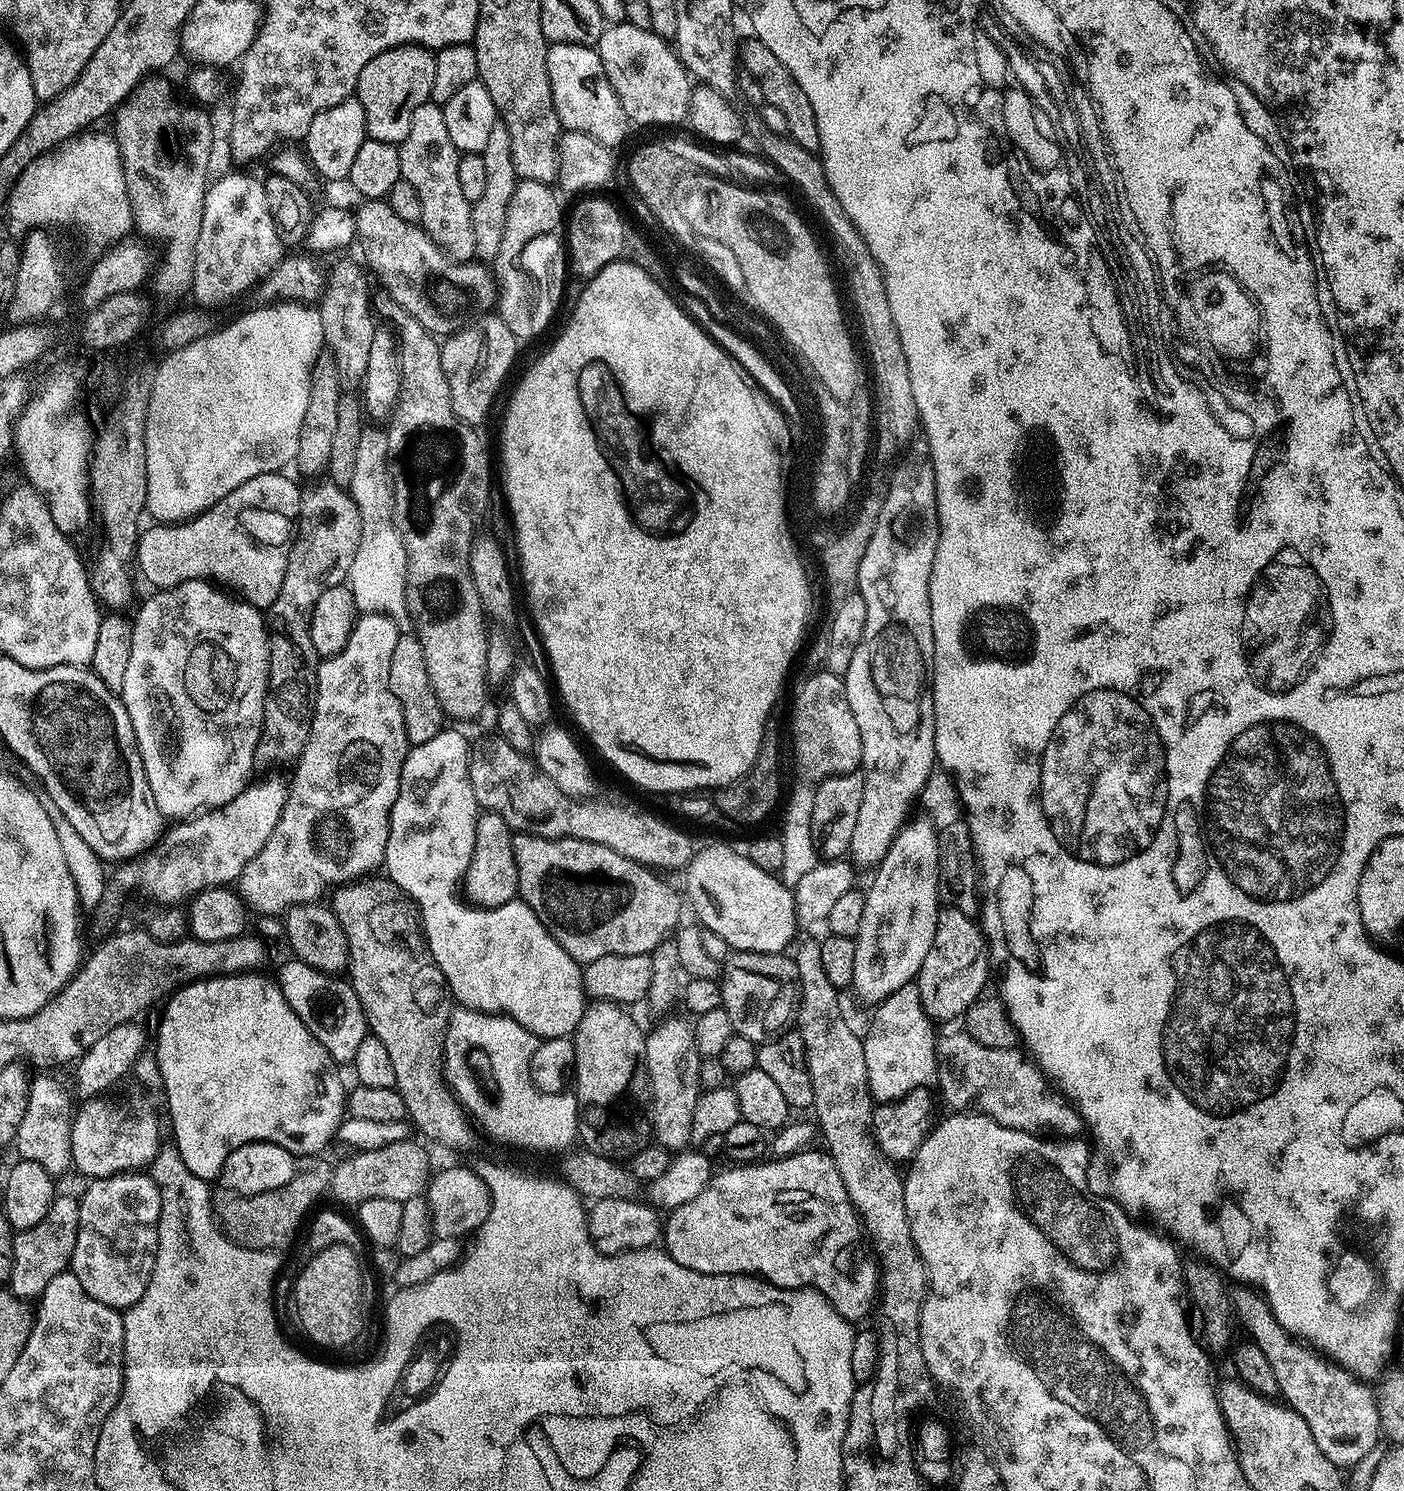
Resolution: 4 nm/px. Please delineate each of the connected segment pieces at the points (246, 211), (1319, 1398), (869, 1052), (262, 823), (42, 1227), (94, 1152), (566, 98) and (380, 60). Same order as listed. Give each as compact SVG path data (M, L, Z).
M228 172L211 181L208 192L204 196L202 210L202 230L198 234L198 246L194 258L194 278L190 287L190 295L201 308L219 309L219 304L228 304L236 300L244 291L255 289L261 280L266 279L273 268L284 259L286 245L280 241L278 230L274 226L274 218L270 218L270 206L267 205L264 180L255 180L244 172Z
M1234 1284L1227 1293L1235 1321L1242 1324L1251 1343L1258 1346L1269 1360L1281 1399L1310 1427L1314 1442L1318 1442L1318 1450L1322 1450L1322 1454L1326 1454L1326 1458L1341 1470L1362 1463L1371 1454L1376 1439L1380 1440L1382 1436L1375 1391L1371 1387L1368 1389L1363 1379L1286 1331L1274 1318L1272 1308L1259 1289Z
M915 983L894 990L875 1005L876 1013L863 1033L868 1089L876 1102L891 1102L910 1090L931 1085L938 1076L938 1032L922 1006Z
M268 776L264 784L256 783L249 783L242 794L238 794L238 798L226 802L221 808L210 808L207 812L173 823L163 833L159 844L151 851L152 858L145 861L142 868L143 883L146 886L148 883L148 892L152 895L149 897L155 903L179 905L181 902L191 901L204 888L228 886L239 881L242 870L246 870L248 863L266 846L266 838L270 838L274 826L278 826L280 815L288 801L290 788L282 777Z
M57 1195L56 1200L46 1210L46 1218L38 1226L16 1232L12 1237L12 1273L7 1282L13 1297L39 1298L50 1286L50 1278L69 1271L69 1264L74 1254L74 1244L78 1237L79 1199L74 1195Z
M130 1092L122 1098L110 1097L83 1101L73 1113L73 1169L90 1180L143 1171L151 1167L162 1147L158 1116L146 1095Z
M553 44L548 49L546 70L550 74L550 94L561 129L590 134L602 146L619 149L630 124L610 86L610 78L606 78L606 70L602 70L599 51L587 44Z
M404 44L400 48L386 50L366 62L362 74L358 74L354 99L362 102L362 110L366 114L367 139L399 146L406 134L410 134L414 110L432 99L435 61L435 55L429 49Z

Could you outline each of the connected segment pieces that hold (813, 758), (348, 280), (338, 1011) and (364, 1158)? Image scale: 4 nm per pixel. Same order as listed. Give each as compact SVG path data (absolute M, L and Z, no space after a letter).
M816 670L811 675L792 704L792 748L796 751L797 766L809 776L805 777L809 781L819 782L828 776L841 776L861 767L862 738L858 734L858 722L854 722L850 702L846 702L843 679L827 670Z
M344 260L330 268L326 280L326 291L318 302L318 319L323 343L334 354L338 362L341 381L363 381L366 374L366 361L370 355L370 345L378 331L377 321L370 307L370 291L364 282L365 271L350 261Z
M288 958L281 966L278 983L286 1002L290 1002L290 1010L302 1018L310 1034L322 1042L333 1061L337 1065L351 1065L358 1054L358 1046L362 1046L370 1034L358 994L354 994L351 983L344 978L333 978L322 970L314 970L314 966L306 966L306 962L295 958Z
M409 1138L402 1142L390 1142L390 1146L382 1146L378 1150L352 1152L349 1160L333 1167L331 1195L336 1195L342 1203L351 1206L359 1206L370 1198L394 1198L403 1202L421 1195L427 1189L433 1168L428 1161L427 1150L415 1144L414 1140Z

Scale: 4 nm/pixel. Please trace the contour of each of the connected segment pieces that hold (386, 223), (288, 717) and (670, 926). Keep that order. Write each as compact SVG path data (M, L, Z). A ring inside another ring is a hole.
M387 199L364 200L361 205L361 208L355 209L356 240L358 248L360 244L361 250L364 251L364 260L368 263L367 271L372 271L380 279L383 291L387 292L390 298L394 298L394 302L398 302L398 306L402 306L406 314L418 318L426 331L437 338L447 338L467 328L481 314L491 313L495 309L498 285L493 269L484 265L487 263L477 262L475 259L453 259L429 238L420 224L402 222L402 218L398 218L398 214L390 210Z
M328 478L321 484L305 487L300 493L300 514L294 533L290 558L286 562L286 578L282 578L282 590L278 598L266 610L268 629L268 693L264 695L264 731L260 733L260 748L272 760L295 757L304 748L304 741L310 734L312 719L316 713L316 691L318 690L318 670L321 657L314 650L310 638L312 611L322 598L325 588L344 584L349 579L355 554L362 539L362 518L359 506L355 504L345 489L333 484Z
M527 834L513 835L512 845L514 862L518 866L519 899L538 914L542 926L546 926L562 950L581 966L594 962L594 958L606 958L606 954L650 954L659 944L665 943L681 923L681 893L679 896L660 877L663 875L635 864L630 858L622 858L622 854L614 854L614 850L606 846L569 836L551 840Z

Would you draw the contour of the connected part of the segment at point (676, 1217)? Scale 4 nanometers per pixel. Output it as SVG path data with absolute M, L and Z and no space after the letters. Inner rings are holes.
M824 1150L812 1151L774 1158L770 1164L757 1162L717 1171L698 1198L690 1198L690 1202L667 1213L662 1224L662 1244L668 1256L678 1266L686 1266L704 1276L755 1274L775 1288L815 1288L849 1322L862 1319L871 1308L873 1311L882 1275L866 1239L862 1217L846 1194L842 1174L838 1174L832 1157Z

